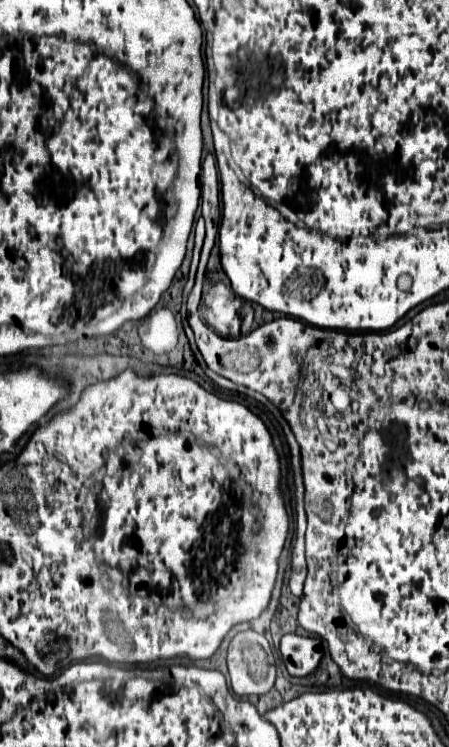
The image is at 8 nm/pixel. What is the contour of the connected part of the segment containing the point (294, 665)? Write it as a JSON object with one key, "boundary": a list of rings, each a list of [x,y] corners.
{"boundary":[[[285,635],[281,639],[279,651],[285,659],[285,667],[293,677],[307,677],[311,675],[323,659],[323,645],[315,637],[303,635]]]}

